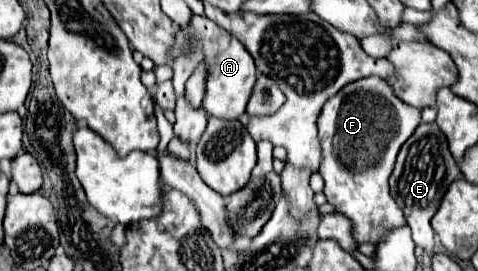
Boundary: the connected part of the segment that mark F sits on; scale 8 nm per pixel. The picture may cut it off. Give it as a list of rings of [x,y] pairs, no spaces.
[[[361,78],[329,98],[319,114],[319,142],[323,160],[319,174],[325,180],[327,202],[353,222],[359,244],[379,244],[381,238],[405,224],[403,210],[389,194],[389,176],[401,144],[421,122],[421,110],[405,104],[381,78]]]

